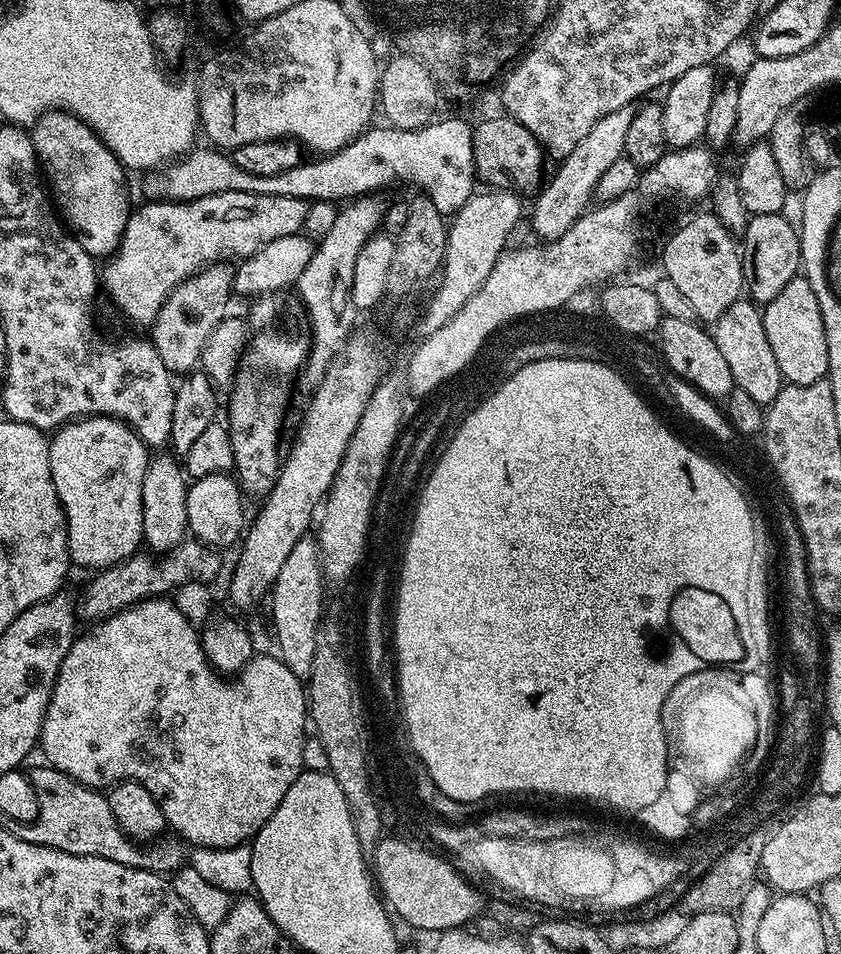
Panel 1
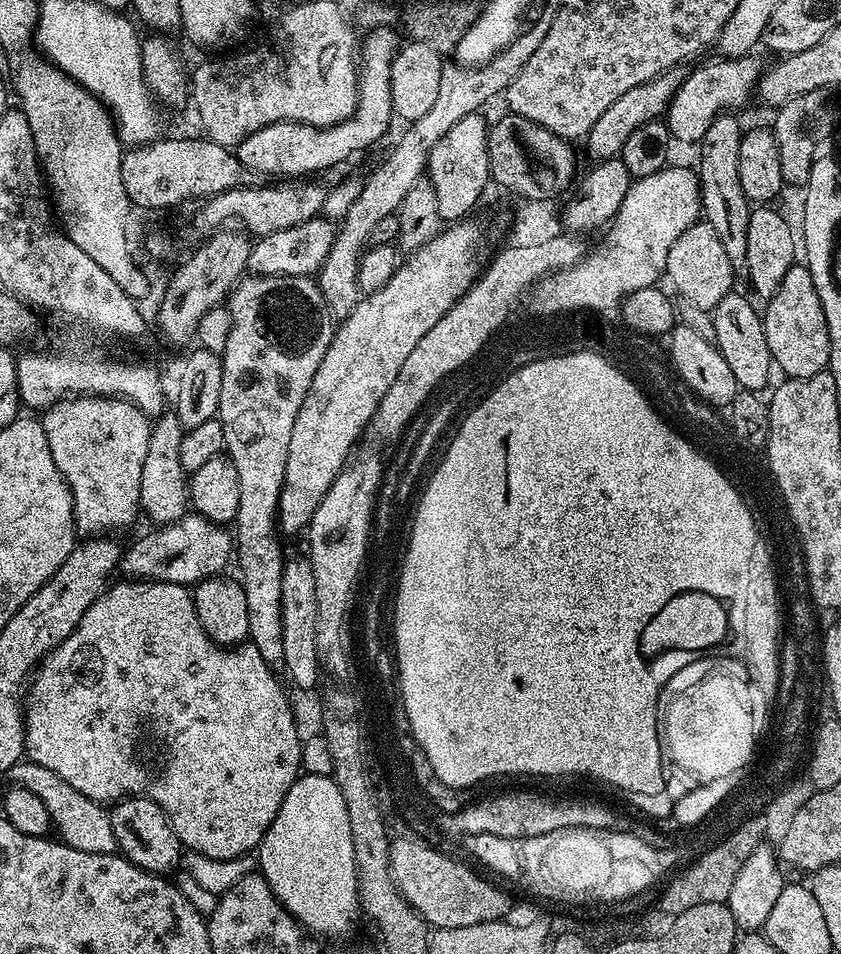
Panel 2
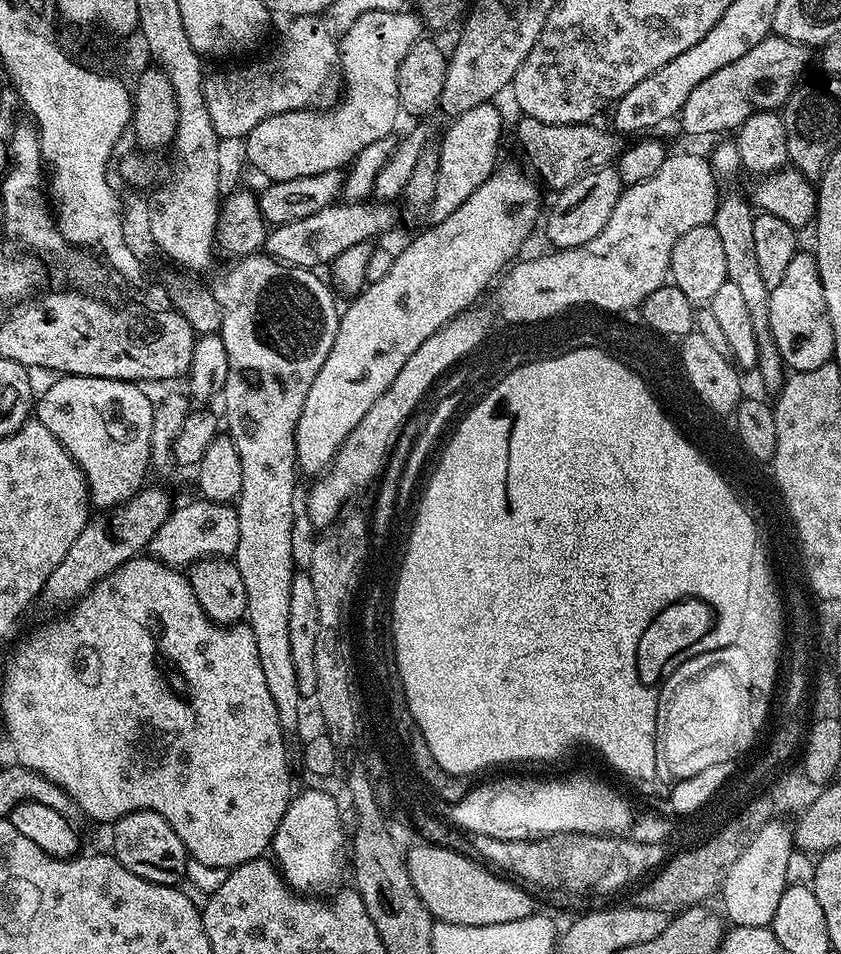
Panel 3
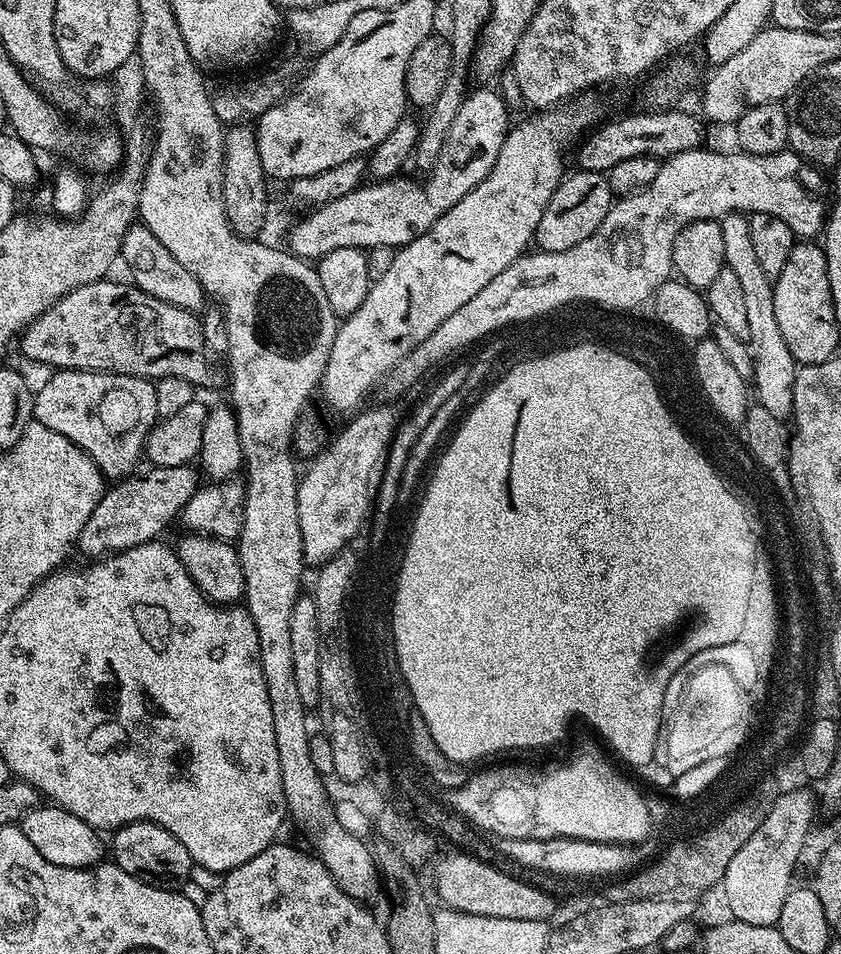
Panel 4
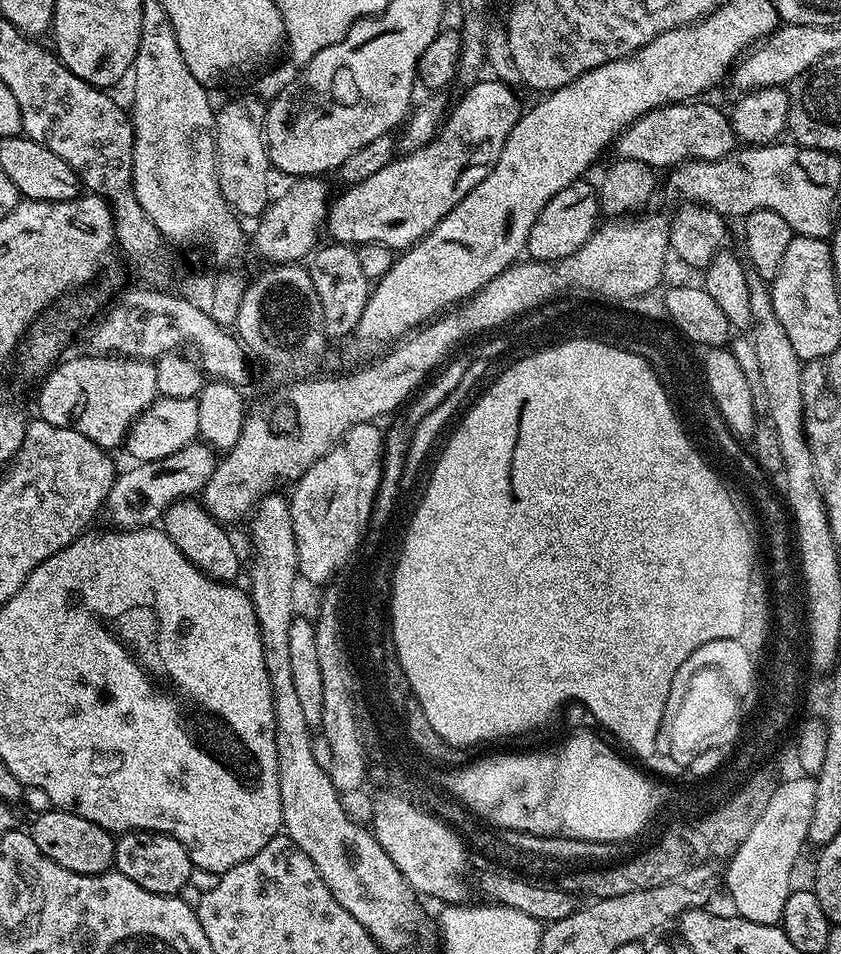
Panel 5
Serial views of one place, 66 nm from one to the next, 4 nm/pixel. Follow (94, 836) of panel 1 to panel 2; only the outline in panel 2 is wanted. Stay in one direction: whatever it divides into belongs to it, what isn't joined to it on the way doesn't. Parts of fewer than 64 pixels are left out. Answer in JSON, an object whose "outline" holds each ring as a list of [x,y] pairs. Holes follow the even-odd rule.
{"outline":[[[21,758],[6,773],[9,785],[30,790],[42,798],[43,805],[49,814],[49,819],[57,837],[63,842],[82,853],[110,853],[117,851],[114,842],[113,827],[110,826],[110,814],[107,809],[96,801],[86,798],[65,779],[58,777],[54,770],[46,770],[46,766],[38,766],[38,762]]]}

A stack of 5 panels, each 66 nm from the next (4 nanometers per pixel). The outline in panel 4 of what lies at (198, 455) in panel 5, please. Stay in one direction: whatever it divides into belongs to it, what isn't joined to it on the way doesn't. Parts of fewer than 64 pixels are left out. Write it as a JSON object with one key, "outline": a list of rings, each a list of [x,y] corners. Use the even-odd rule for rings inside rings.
{"outline":[[[187,464],[165,468],[152,466],[147,470],[149,472],[145,476],[133,474],[113,483],[98,506],[94,506],[94,514],[90,514],[86,526],[82,526],[78,541],[78,552],[80,548],[81,554],[88,556],[84,558],[100,558],[105,554],[124,552],[127,548],[150,544],[163,537],[160,535],[167,530],[168,523],[183,513],[186,502],[194,498],[197,488],[202,484],[197,469]]]}

